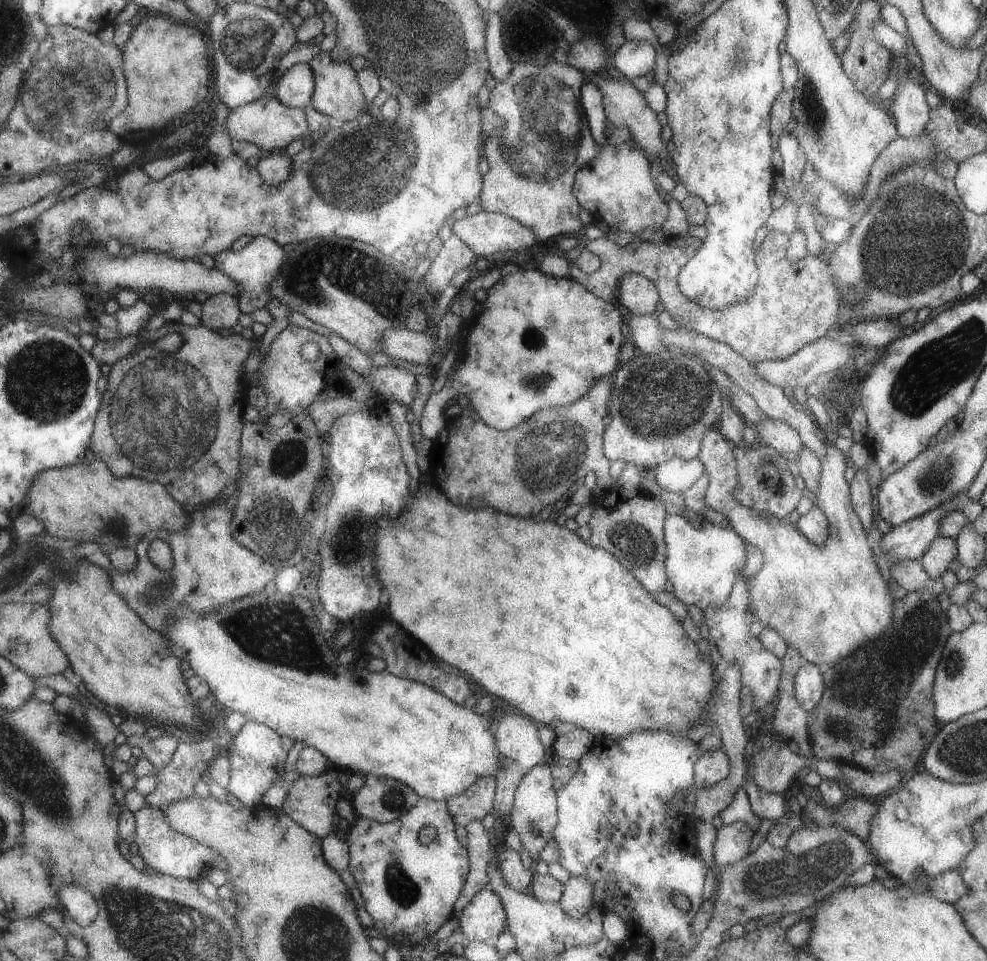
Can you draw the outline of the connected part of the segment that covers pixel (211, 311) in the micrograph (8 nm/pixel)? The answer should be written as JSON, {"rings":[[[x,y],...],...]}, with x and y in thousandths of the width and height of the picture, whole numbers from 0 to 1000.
{"rings":[[[223,305],[209,312],[204,333],[211,341],[225,345],[237,341],[247,326],[243,309]]]}

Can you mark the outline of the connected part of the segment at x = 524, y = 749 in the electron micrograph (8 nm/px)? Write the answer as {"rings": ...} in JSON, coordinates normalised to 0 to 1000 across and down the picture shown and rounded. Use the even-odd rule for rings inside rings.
{"rings":[[[513,743],[507,749],[503,749],[503,776],[505,777],[506,789],[509,791],[509,800],[503,805],[505,820],[502,828],[502,842],[509,853],[517,849],[521,841],[522,822],[534,807],[539,798],[542,798],[550,791],[552,778],[547,770],[545,753],[540,749],[527,745],[527,743]]]}

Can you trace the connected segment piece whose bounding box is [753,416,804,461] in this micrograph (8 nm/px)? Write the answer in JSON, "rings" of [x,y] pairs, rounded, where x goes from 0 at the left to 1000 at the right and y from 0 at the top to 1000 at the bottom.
{"rings":[[[775,436],[764,442],[768,460],[772,460],[779,465],[784,465],[792,475],[799,480],[807,479],[812,466],[815,464],[812,454],[800,442],[788,436]]]}

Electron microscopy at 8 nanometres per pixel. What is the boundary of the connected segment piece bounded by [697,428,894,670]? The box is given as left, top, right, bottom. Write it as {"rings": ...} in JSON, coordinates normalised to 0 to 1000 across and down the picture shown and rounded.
{"rings":[[[726,445],[717,446],[710,456],[710,465],[707,471],[707,479],[712,483],[715,493],[717,493],[717,508],[714,514],[714,524],[715,531],[724,531],[733,535],[738,541],[739,545],[742,546],[744,553],[748,555],[751,561],[753,561],[757,566],[762,568],[767,568],[773,574],[773,588],[770,590],[770,593],[763,598],[760,602],[757,602],[757,609],[759,612],[759,621],[761,624],[761,636],[765,641],[765,645],[770,645],[772,649],[776,652],[784,655],[793,665],[794,668],[797,668],[797,671],[806,675],[810,678],[810,682],[815,685],[819,690],[826,691],[828,694],[833,697],[840,696],[845,692],[848,692],[852,687],[855,687],[857,684],[861,684],[865,678],[875,672],[875,670],[886,667],[887,665],[894,665],[896,662],[896,656],[900,656],[901,649],[905,644],[905,620],[904,612],[901,610],[899,598],[894,596],[887,584],[887,579],[879,565],[879,554],[873,547],[870,537],[865,533],[861,515],[860,515],[860,502],[855,498],[855,490],[860,484],[860,479],[857,472],[854,472],[845,462],[845,454],[836,453],[834,450],[831,452],[833,458],[836,460],[837,472],[831,478],[832,487],[831,488],[831,497],[830,497],[830,509],[827,510],[824,515],[825,522],[829,524],[835,532],[835,535],[838,536],[839,547],[842,549],[840,553],[839,560],[830,567],[826,567],[824,564],[821,564],[818,560],[815,560],[814,556],[811,556],[811,553],[806,549],[804,543],[801,543],[798,538],[794,540],[776,540],[766,537],[760,533],[761,529],[751,525],[744,517],[743,512],[747,507],[747,489],[746,489],[746,478],[744,475],[743,463],[739,458],[736,458],[729,448]]]}

